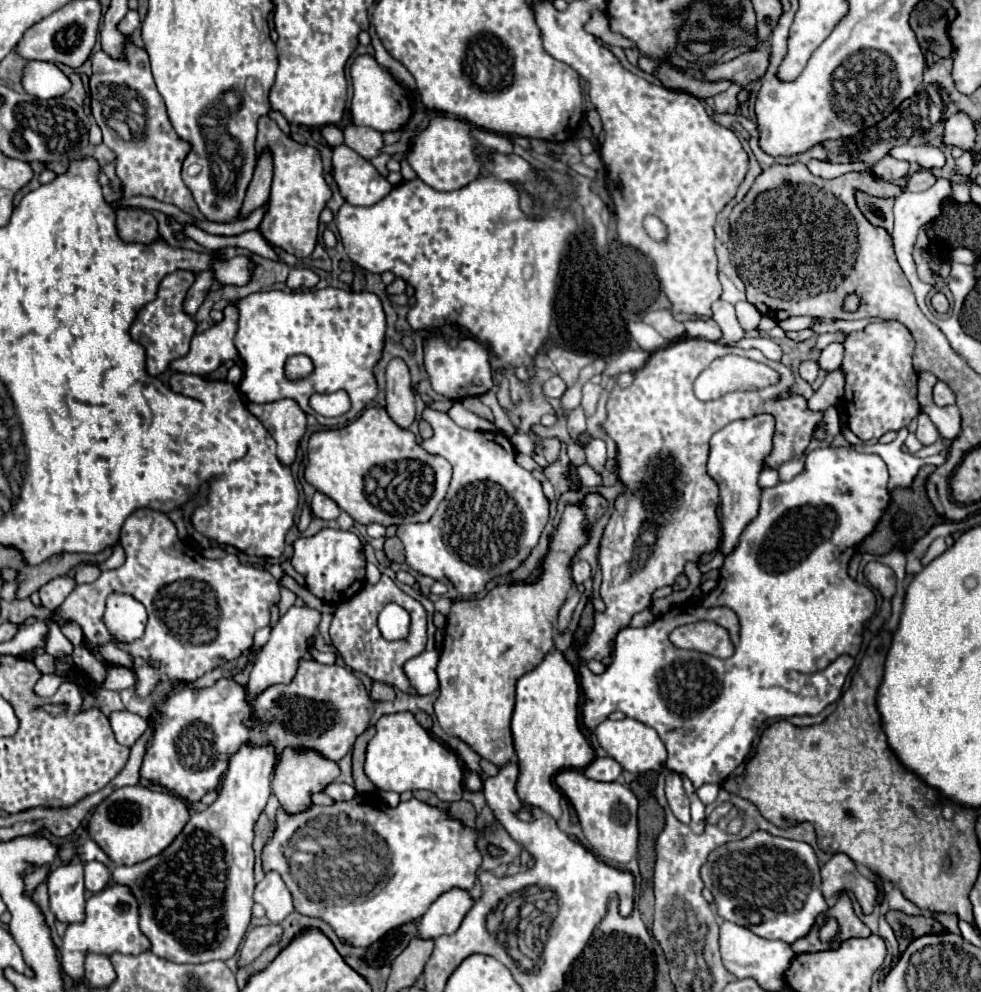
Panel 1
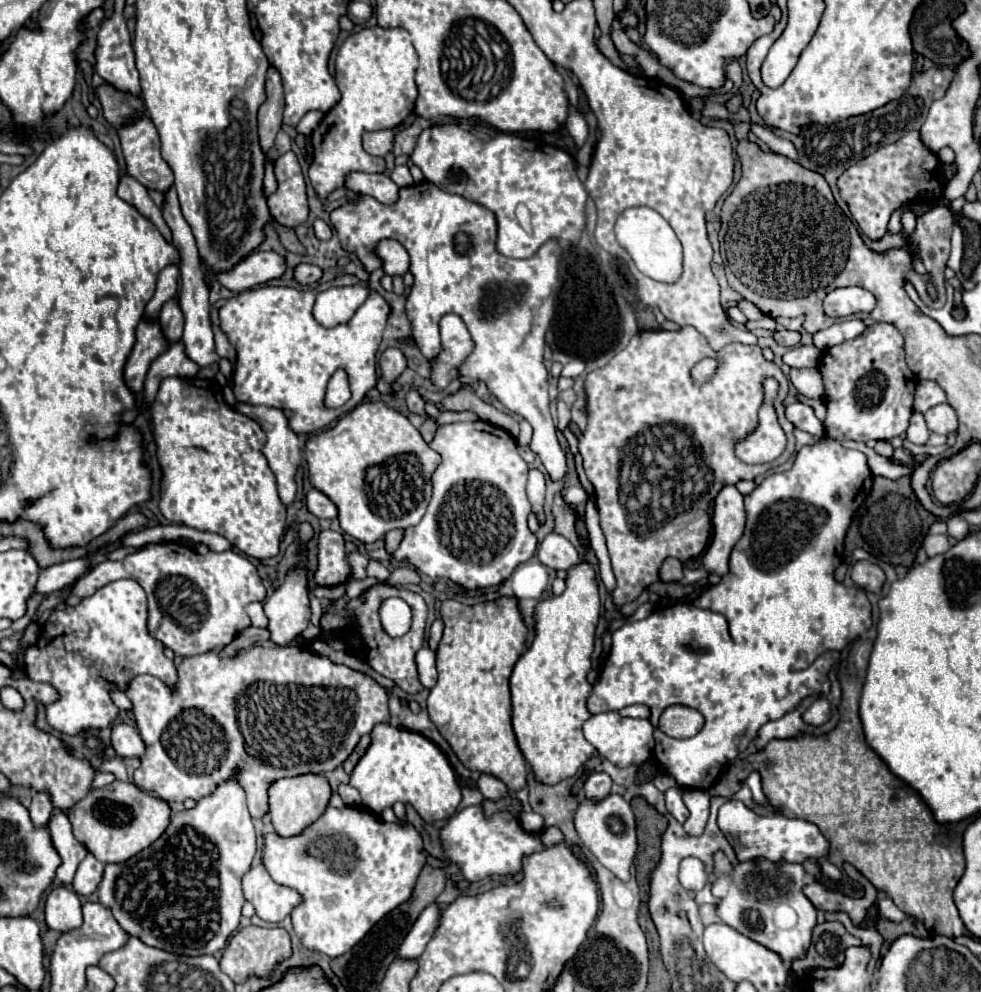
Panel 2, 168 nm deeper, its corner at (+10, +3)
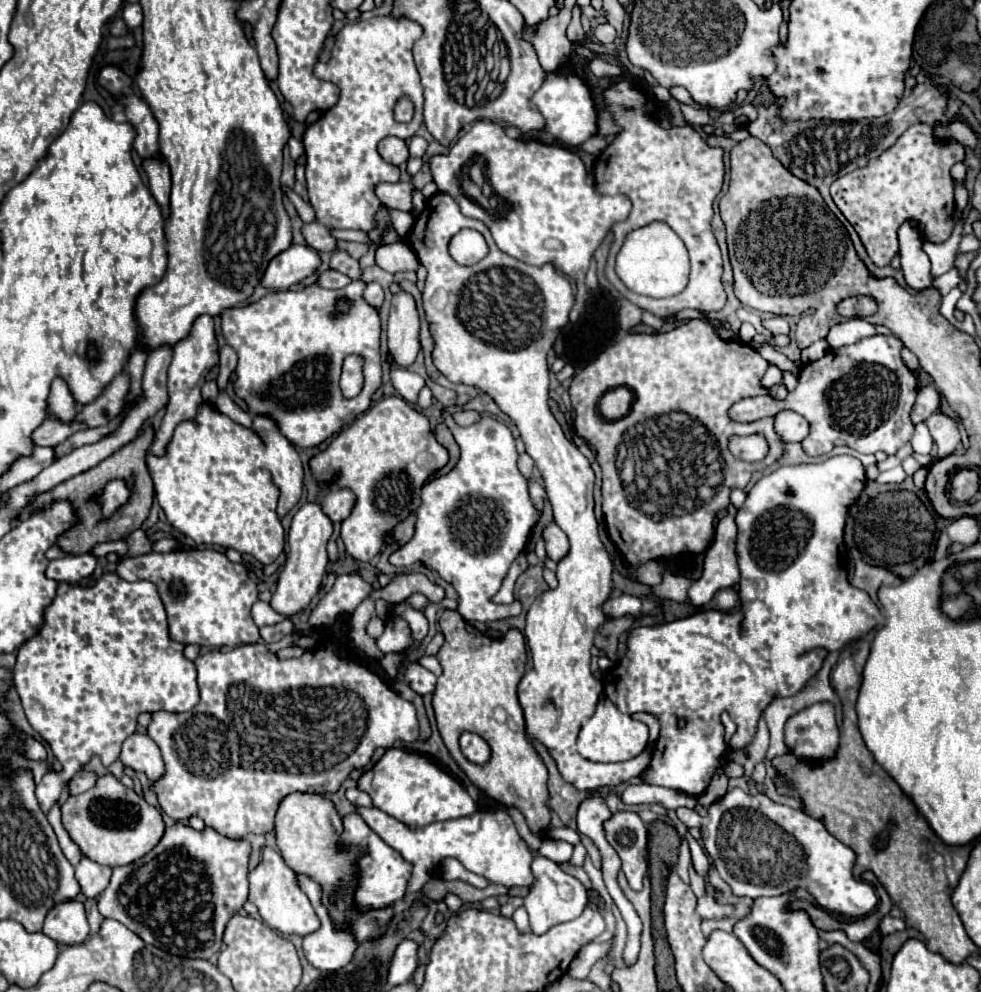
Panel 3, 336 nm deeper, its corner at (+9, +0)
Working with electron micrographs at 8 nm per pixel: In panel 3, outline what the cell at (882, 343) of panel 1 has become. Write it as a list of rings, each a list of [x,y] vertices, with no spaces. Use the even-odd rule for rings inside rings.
[[[877,334],[873,338],[863,338],[851,346],[829,350],[821,360],[801,366],[801,372],[797,376],[797,386],[793,392],[787,394],[785,400],[773,398],[771,394],[743,398],[729,408],[729,416],[737,422],[755,422],[765,416],[777,416],[783,410],[793,410],[805,416],[805,420],[809,422],[809,436],[801,442],[801,446],[807,456],[827,454],[835,446],[849,446],[861,454],[875,454],[875,452],[895,454],[913,436],[913,424],[909,412],[917,398],[917,378],[903,364],[901,348],[903,342],[899,338]]]

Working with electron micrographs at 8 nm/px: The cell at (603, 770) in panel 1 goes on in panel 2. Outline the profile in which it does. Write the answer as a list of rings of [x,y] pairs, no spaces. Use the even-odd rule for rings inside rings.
[[[592,771],[584,781],[586,797],[592,797],[592,799],[602,799],[602,795],[610,793],[610,787],[612,787],[612,779],[604,771]]]

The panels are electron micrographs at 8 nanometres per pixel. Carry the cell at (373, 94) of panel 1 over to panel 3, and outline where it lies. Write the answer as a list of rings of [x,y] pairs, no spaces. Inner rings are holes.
[[[373,16],[369,20],[359,20],[353,24],[345,24],[343,30],[335,36],[335,46],[331,50],[329,62],[317,62],[313,72],[319,80],[333,82],[339,92],[339,102],[329,108],[315,124],[309,124],[303,134],[303,148],[307,156],[305,164],[305,176],[307,176],[307,196],[315,210],[315,222],[303,224],[301,234],[307,242],[307,246],[319,250],[319,252],[335,252],[337,240],[331,234],[333,230],[363,230],[371,232],[377,228],[375,214],[381,208],[381,200],[375,196],[375,186],[381,182],[399,182],[399,168],[393,164],[387,164],[379,152],[377,144],[387,136],[397,138],[413,138],[419,126],[423,124],[423,86],[419,82],[419,72],[413,62],[411,48],[417,38],[423,36],[423,28],[401,16]],[[409,96],[415,104],[415,116],[409,124],[399,124],[393,118],[393,106],[397,98]]]

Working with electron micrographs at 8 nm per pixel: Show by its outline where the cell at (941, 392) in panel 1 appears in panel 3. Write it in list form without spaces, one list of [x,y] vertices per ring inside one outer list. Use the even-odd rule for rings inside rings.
[[[933,386],[921,388],[919,394],[917,394],[917,402],[915,402],[913,410],[911,410],[911,422],[913,422],[913,424],[925,422],[939,406],[941,406],[941,396],[939,396],[939,392],[937,392]]]

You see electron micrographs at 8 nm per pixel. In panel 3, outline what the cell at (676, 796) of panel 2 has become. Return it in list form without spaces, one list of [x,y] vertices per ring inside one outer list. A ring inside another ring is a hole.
[[[733,788],[709,806],[707,816],[689,808],[677,808],[677,818],[687,828],[701,830],[707,854],[713,858],[719,876],[729,884],[735,896],[755,900],[803,888],[823,910],[835,912],[843,918],[863,918],[877,906],[875,888],[853,876],[855,852],[831,836],[819,820],[807,816],[803,810],[777,804],[761,792],[749,794],[741,788]]]

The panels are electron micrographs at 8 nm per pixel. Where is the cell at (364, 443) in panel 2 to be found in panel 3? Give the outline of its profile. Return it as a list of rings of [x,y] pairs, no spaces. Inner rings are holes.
[[[389,396],[335,436],[325,452],[311,458],[309,466],[317,480],[327,470],[343,470],[343,478],[335,484],[355,490],[357,504],[341,524],[341,540],[349,556],[359,562],[369,562],[383,546],[383,530],[393,530],[407,514],[419,508],[423,482],[443,468],[447,460],[449,452],[437,442],[429,418],[401,396]]]

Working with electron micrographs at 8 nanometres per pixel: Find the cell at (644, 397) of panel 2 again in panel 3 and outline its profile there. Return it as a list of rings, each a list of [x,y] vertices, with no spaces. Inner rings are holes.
[[[691,320],[665,334],[619,332],[611,346],[573,376],[569,394],[573,390],[571,402],[575,408],[575,432],[597,452],[597,462],[603,468],[603,514],[607,532],[629,566],[639,566],[653,558],[677,556],[681,552],[699,554],[707,550],[713,540],[715,518],[729,506],[729,490],[743,490],[755,470],[763,470],[781,458],[783,442],[779,442],[779,436],[773,430],[773,418],[739,424],[727,414],[731,404],[739,402],[739,398],[767,394],[767,390],[759,386],[767,366],[769,362],[749,344],[739,340],[721,340],[713,326],[703,320]],[[613,384],[629,386],[635,394],[635,402],[625,418],[609,422],[599,416],[597,404]],[[751,434],[765,436],[769,454],[761,462],[739,462],[727,448],[729,438]],[[707,438],[719,442],[723,462],[717,462],[717,448],[707,448]]]

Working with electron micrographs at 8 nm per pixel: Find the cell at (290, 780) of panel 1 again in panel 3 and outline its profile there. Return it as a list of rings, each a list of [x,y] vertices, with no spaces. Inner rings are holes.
[[[289,794],[275,818],[275,834],[277,834],[277,846],[285,860],[285,864],[295,870],[297,874],[305,874],[323,888],[321,902],[329,912],[329,918],[347,932],[353,934],[353,938],[361,944],[365,940],[377,940],[383,936],[391,924],[391,918],[395,916],[393,906],[385,908],[373,908],[361,912],[355,904],[355,890],[359,886],[359,866],[357,860],[367,854],[361,846],[347,846],[341,848],[341,832],[343,832],[343,820],[337,814],[333,802],[327,798],[319,798],[317,794]]]

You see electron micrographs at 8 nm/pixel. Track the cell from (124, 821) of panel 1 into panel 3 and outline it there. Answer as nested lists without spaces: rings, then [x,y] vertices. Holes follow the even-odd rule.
[[[113,774],[97,776],[97,782],[91,790],[69,796],[61,804],[63,828],[69,838],[79,846],[79,850],[93,862],[105,866],[123,866],[143,858],[149,850],[157,846],[163,836],[165,824],[157,808],[145,802],[135,790],[125,788]]]

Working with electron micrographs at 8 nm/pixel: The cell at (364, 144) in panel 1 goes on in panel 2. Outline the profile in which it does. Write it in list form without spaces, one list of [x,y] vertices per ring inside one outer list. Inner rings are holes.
[[[411,114],[407,117],[405,124],[401,123],[394,129],[364,133],[364,135],[362,135],[362,147],[364,147],[364,151],[370,153],[370,155],[380,155],[380,157],[384,157],[388,151],[392,151],[392,139],[394,139],[394,135],[410,127],[416,118],[416,114]]]

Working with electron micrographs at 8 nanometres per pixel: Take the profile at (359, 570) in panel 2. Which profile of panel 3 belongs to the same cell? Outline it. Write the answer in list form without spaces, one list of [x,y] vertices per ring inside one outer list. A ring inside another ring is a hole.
[[[341,574],[337,576],[333,588],[323,594],[323,598],[317,602],[317,606],[311,610],[309,614],[309,624],[317,627],[325,627],[329,632],[329,642],[325,642],[323,646],[319,646],[315,652],[305,652],[299,658],[289,658],[289,660],[279,660],[273,652],[267,650],[265,644],[245,644],[245,646],[237,646],[231,652],[203,652],[199,654],[199,658],[195,660],[197,672],[199,672],[199,688],[201,688],[201,702],[199,706],[195,706],[195,710],[189,710],[187,714],[167,714],[167,712],[159,712],[153,714],[153,720],[149,724],[149,736],[155,740],[155,744],[161,748],[163,760],[165,760],[165,776],[155,782],[155,794],[159,798],[159,804],[163,808],[163,812],[167,816],[171,816],[173,820],[189,820],[191,816],[199,816],[205,820],[205,824],[209,828],[213,828],[215,832],[219,832],[221,836],[227,838],[243,838],[247,834],[267,834],[273,830],[273,820],[277,814],[277,808],[281,804],[281,800],[291,794],[291,792],[309,792],[309,794],[333,794],[341,788],[343,780],[351,774],[351,770],[355,768],[363,768],[369,764],[375,748],[391,748],[397,740],[403,740],[405,744],[411,744],[413,740],[417,740],[419,736],[419,724],[417,724],[417,714],[415,714],[415,706],[401,698],[395,690],[391,690],[385,680],[381,680],[377,674],[373,674],[369,668],[341,656],[341,646],[345,646],[347,642],[347,632],[349,626],[347,622],[343,622],[343,616],[351,614],[365,598],[369,598],[373,592],[371,584],[365,582],[359,574]]]

